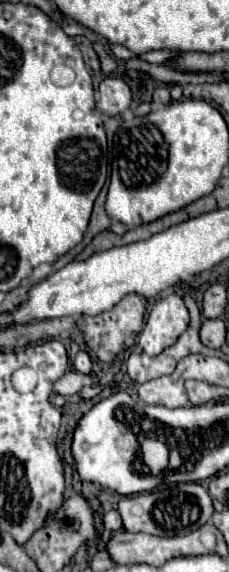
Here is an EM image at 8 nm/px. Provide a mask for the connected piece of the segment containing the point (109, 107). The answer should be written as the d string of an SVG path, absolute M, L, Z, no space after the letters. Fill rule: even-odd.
M108 75L100 81L100 101L96 103L98 111L102 111L104 115L120 115L122 111L128 109L128 105L132 103L132 93L126 81L122 81L120 77Z

